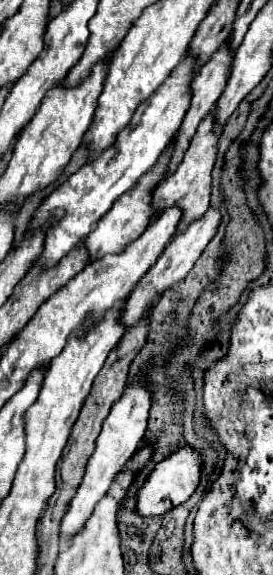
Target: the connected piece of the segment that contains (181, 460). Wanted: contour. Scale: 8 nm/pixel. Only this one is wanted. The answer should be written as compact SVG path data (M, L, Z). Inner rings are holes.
M184 446L180 450L176 450L174 454L170 454L168 458L164 458L162 462L156 464L154 472L150 474L150 478L146 480L144 488L138 492L138 500L136 500L136 508L142 516L162 516L168 510L180 506L182 502L186 502L202 476L202 456L196 448L192 446Z

